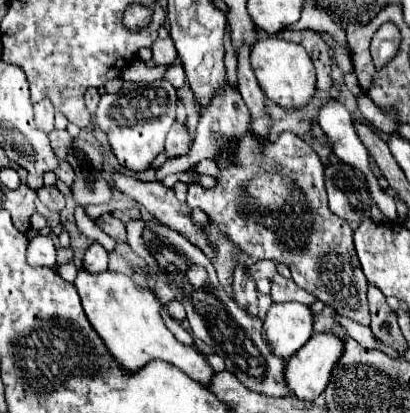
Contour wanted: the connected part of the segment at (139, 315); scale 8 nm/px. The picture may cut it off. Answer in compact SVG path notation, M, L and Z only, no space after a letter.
M82 268L82 272L78 272L74 286L82 298L82 306L90 324L100 334L112 356L118 358L118 362L126 370L134 372L150 360L158 358L168 364L174 364L200 384L208 384L212 380L214 370L206 364L204 356L174 338L174 334L166 328L166 324L160 318L160 304L154 298L154 294L146 288L136 286L130 276L110 270L90 274Z

